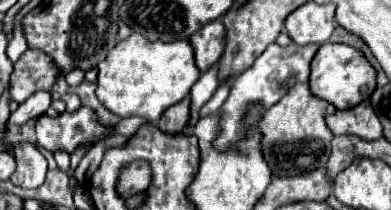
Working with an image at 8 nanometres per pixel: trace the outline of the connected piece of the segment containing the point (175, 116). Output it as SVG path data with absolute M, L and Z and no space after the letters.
M190 96L170 106L158 120L158 128L168 134L178 134L190 120Z

